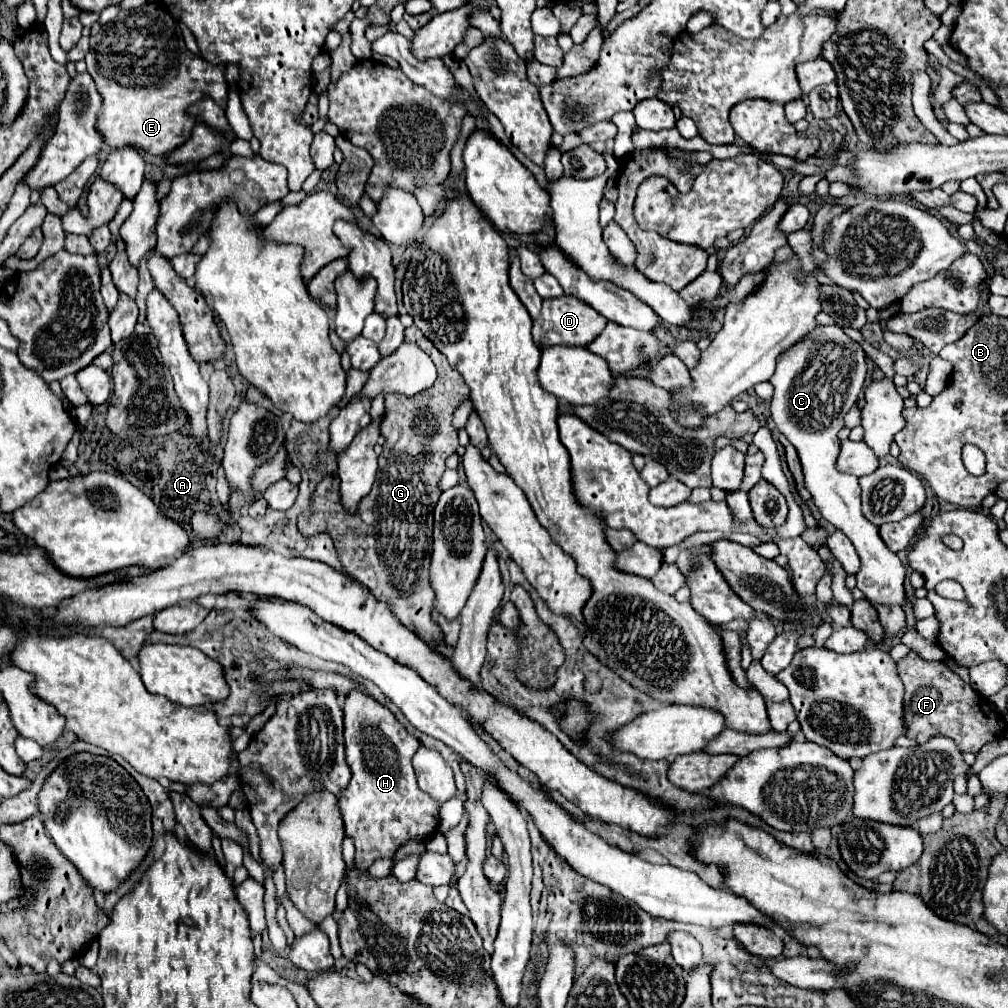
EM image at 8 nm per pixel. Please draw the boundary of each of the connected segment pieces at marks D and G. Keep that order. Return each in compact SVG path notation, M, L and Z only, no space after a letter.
M562 295L562 297L554 297L554 299L544 299L542 311L540 311L538 319L534 319L534 325L532 325L532 337L538 347L552 347L552 345L586 347L590 341L594 341L594 337L598 337L598 333L604 329L606 323L608 321L598 311L594 311L590 305L586 305L584 301Z
M408 327L404 331L404 341L406 343L416 343L424 353L430 355L434 365L438 367L438 379L436 383L418 393L418 397L398 397L390 395L386 397L386 411L384 411L384 421L382 421L382 437L384 437L384 453L378 459L378 477L374 483L374 489L370 491L368 497L360 501L358 513L350 515L342 509L338 501L338 477L336 475L326 475L318 485L316 491L310 499L310 507L304 509L298 517L298 529L300 521L304 517L304 523L312 523L312 529L316 533L328 533L334 541L338 559L342 563L342 569L356 581L360 581L364 587L368 587L378 601L386 603L390 611L418 637L422 637L430 647L432 641L442 639L440 627L432 619L432 607L434 607L434 591L430 589L430 549L432 549L432 509L440 497L438 481L442 473L446 471L444 461L456 453L458 449L458 433L452 427L452 413L466 401L470 399L470 389L466 389L466 383L462 381L462 375L450 367L446 357L438 353L438 349L422 335L418 327Z

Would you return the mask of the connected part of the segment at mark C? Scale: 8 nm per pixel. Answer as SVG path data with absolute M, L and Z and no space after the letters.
M816 325L808 335L804 335L798 343L794 343L786 353L778 357L776 373L768 379L774 385L772 405L770 413L778 427L778 431L796 447L802 471L804 471L804 487L812 495L814 505L818 507L820 515L832 523L838 531L842 531L852 545L856 547L862 569L856 575L858 589L868 597L870 603L884 603L884 605L902 605L904 603L904 565L892 553L886 549L886 543L882 543L882 537L878 537L878 527L870 525L866 517L862 517L860 509L860 489L858 489L858 477L840 473L836 469L836 459L840 453L840 439L836 437L838 431L844 427L844 415L854 407L866 379L866 355L858 343L854 343L838 325Z

